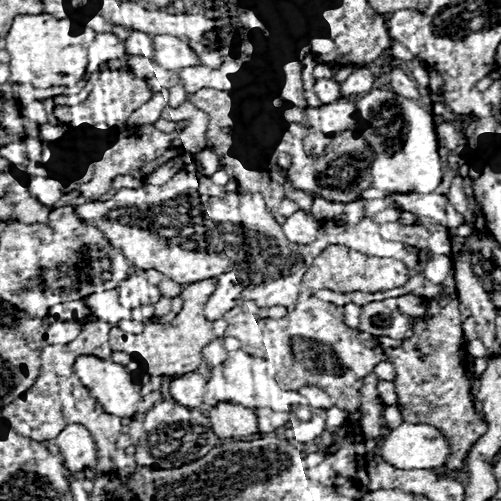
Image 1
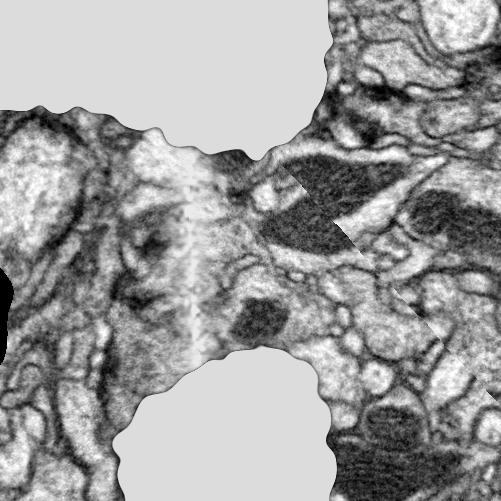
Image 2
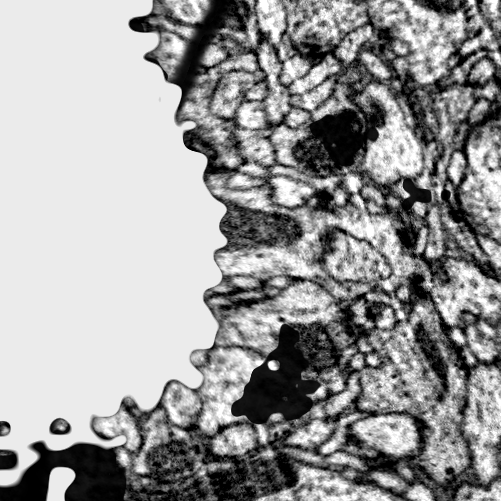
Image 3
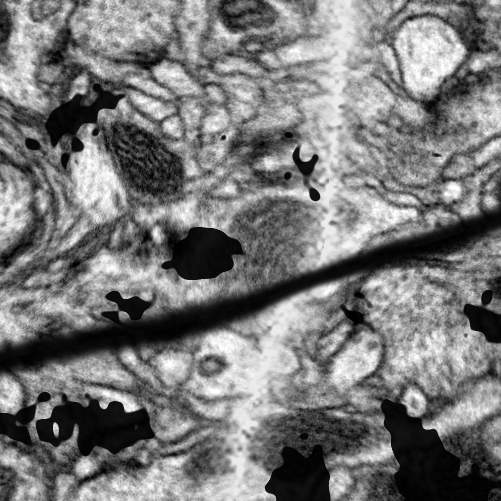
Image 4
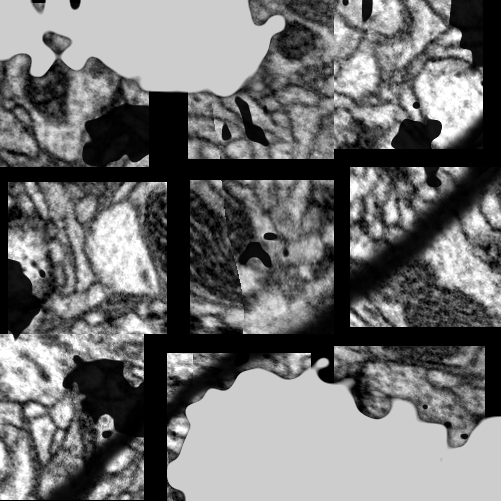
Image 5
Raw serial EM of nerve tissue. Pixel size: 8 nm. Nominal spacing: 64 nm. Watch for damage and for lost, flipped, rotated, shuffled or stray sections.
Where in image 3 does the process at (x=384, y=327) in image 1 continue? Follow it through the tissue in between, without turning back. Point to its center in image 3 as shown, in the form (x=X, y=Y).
(x=366, y=317)

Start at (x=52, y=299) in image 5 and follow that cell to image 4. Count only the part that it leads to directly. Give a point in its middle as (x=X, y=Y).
(x=76, y=235)

